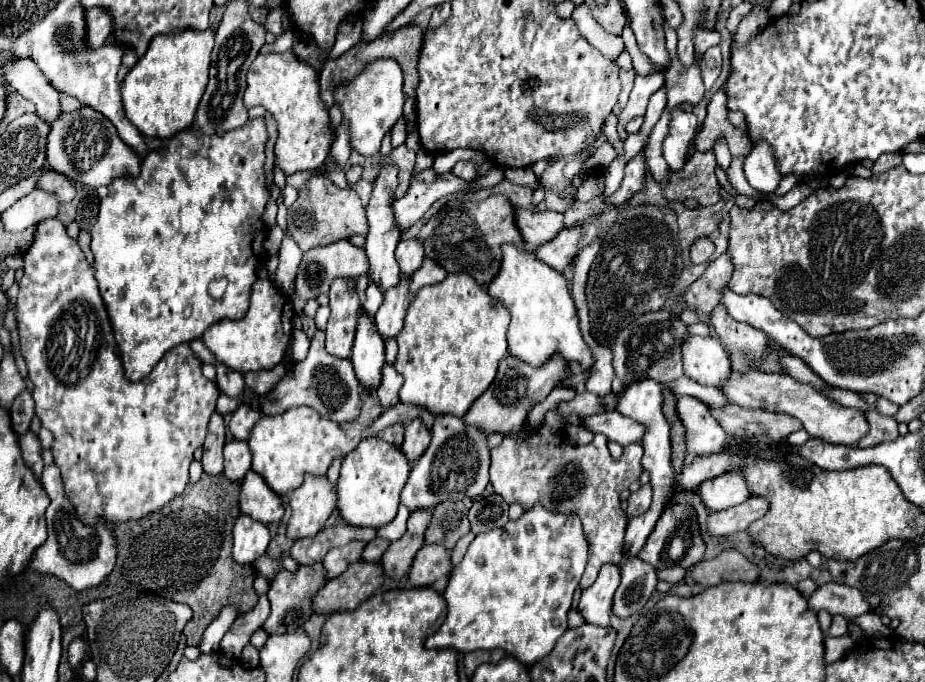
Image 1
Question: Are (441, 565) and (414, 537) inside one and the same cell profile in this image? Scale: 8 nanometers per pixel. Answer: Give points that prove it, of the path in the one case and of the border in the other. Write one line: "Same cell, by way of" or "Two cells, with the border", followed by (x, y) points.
Two cells, with the border (406, 577), (409, 574), (416, 553), (425, 544)

